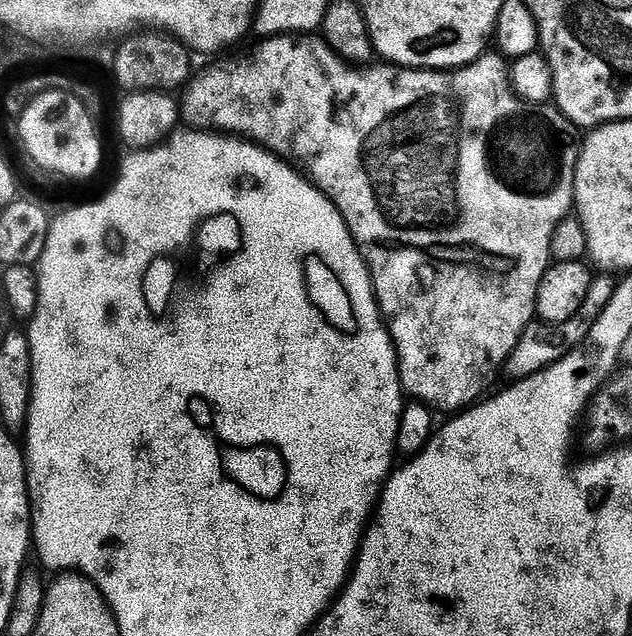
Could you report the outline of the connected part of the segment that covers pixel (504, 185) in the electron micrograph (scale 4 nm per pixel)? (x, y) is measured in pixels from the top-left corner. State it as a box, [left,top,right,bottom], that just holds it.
[179,34,581,414]

